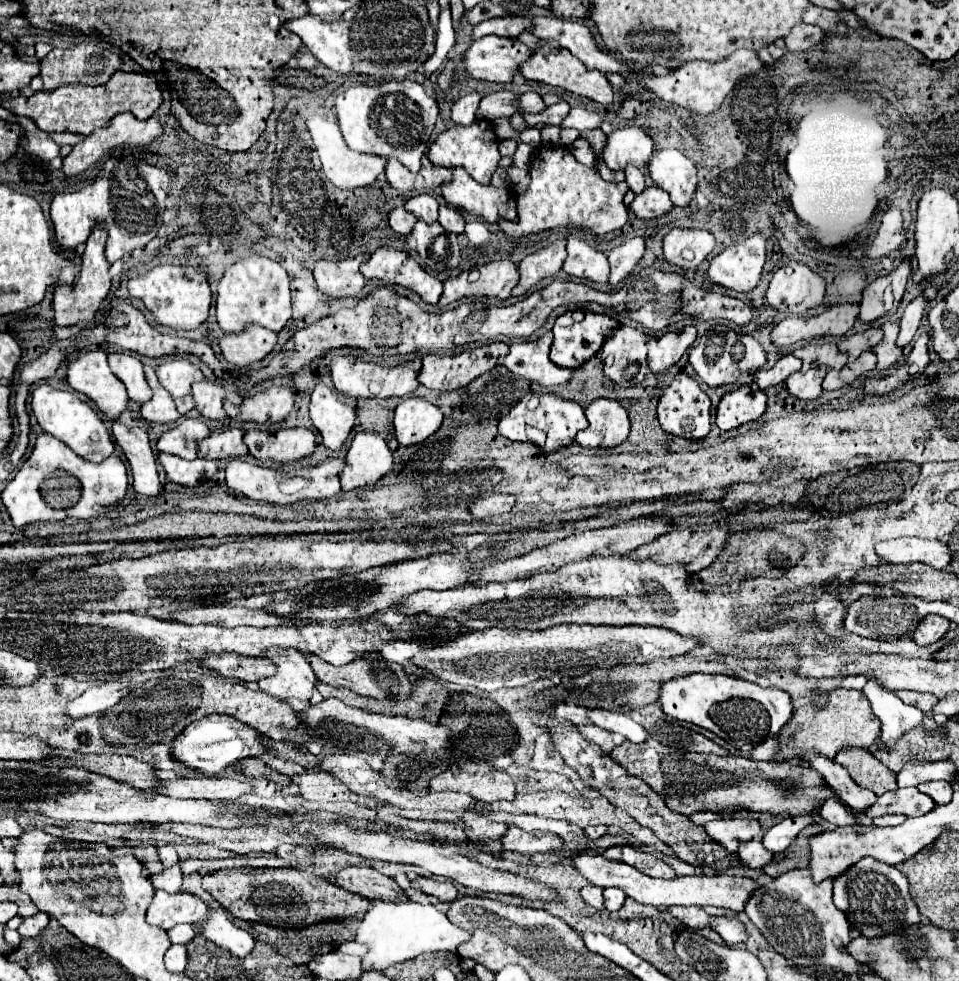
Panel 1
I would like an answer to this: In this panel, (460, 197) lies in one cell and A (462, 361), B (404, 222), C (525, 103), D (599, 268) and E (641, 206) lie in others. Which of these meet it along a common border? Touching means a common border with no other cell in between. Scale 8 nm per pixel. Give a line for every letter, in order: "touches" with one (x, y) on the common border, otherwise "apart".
A: apart
B: apart
C: apart
D: apart
E: apart

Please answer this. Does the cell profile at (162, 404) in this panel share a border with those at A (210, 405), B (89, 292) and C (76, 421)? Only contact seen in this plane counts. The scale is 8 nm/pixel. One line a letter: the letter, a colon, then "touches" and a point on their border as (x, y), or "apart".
A: apart
B: apart
C: apart

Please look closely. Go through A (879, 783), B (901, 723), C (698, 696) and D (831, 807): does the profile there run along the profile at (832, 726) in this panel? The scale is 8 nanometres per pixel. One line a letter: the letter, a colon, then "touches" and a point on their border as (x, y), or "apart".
A: touches (851, 748)
B: touches (876, 717)
C: touches (786, 724)
D: apart

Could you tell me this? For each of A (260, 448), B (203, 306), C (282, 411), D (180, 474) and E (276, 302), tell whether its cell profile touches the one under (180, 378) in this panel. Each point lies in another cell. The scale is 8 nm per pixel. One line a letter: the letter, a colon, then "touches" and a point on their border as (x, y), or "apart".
A: apart
B: apart
C: apart
D: apart
E: apart

